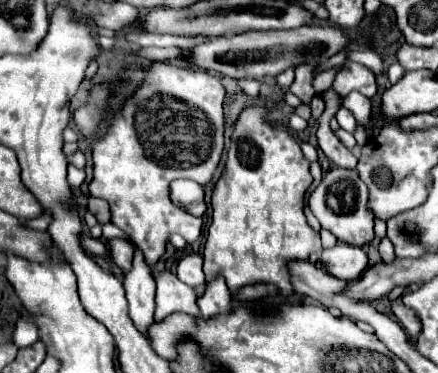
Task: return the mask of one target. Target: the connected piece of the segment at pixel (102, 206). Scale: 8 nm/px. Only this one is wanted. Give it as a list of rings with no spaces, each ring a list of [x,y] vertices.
[[[88,197],[88,211],[98,219],[98,223],[108,223],[110,221],[110,211],[108,211],[108,203],[104,199],[94,199]]]

